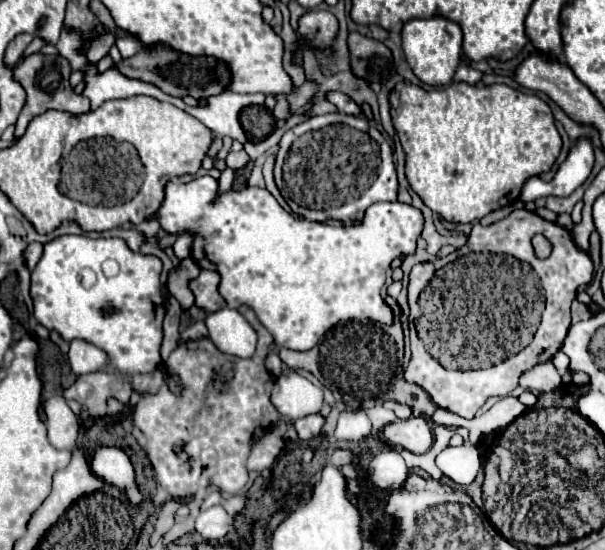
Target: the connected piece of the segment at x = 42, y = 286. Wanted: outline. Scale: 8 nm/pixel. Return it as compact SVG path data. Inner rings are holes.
M58 237L44 245L44 255L32 271L30 295L34 299L34 317L46 329L58 331L66 341L76 337L104 349L112 365L122 373L154 371L160 363L164 315L160 271L162 261L156 255L134 253L122 239ZM86 271L92 273L88 283L84 279Z

